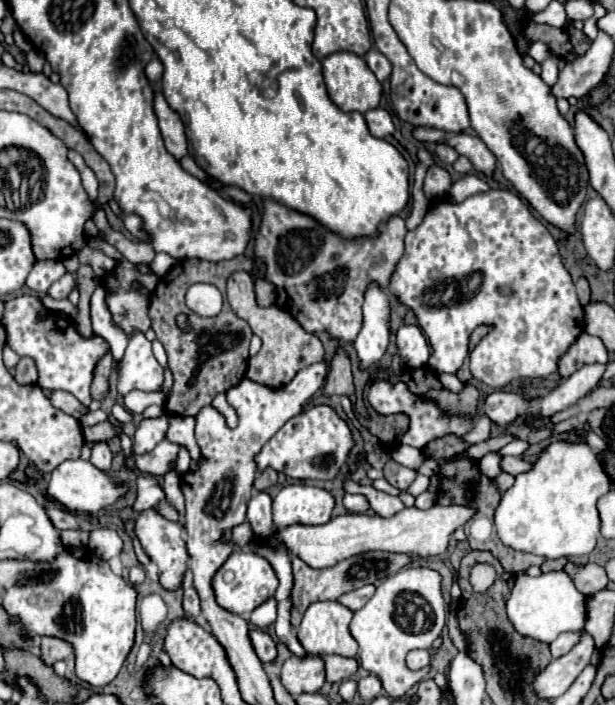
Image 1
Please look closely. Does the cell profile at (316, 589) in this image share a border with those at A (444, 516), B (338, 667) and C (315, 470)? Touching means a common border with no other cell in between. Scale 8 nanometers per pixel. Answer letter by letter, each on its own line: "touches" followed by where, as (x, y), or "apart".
A: touches (349, 557)
B: apart
C: apart

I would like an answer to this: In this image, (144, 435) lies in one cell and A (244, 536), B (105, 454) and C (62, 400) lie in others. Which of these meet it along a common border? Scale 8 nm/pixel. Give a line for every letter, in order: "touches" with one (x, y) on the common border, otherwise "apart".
A: apart
B: apart
C: apart

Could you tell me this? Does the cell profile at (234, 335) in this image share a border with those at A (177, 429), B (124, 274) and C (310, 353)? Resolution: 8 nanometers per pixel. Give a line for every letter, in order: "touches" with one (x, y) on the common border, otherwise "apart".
A: touches (182, 416)
B: touches (147, 312)
C: touches (239, 316)

